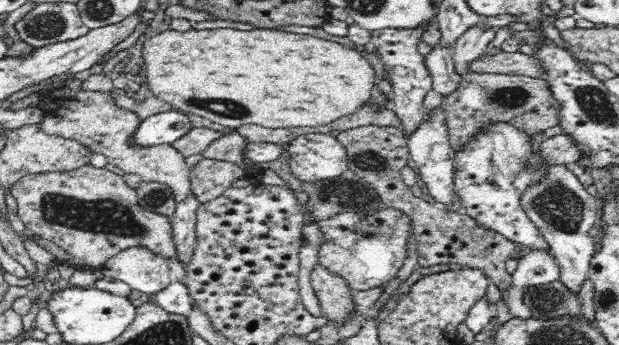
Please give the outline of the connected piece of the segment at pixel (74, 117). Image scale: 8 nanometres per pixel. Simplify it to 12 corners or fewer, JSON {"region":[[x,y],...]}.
{"region":[[74,75],[38,91],[50,135],[75,139],[180,203],[191,168],[171,144],[136,147],[141,123]]}

